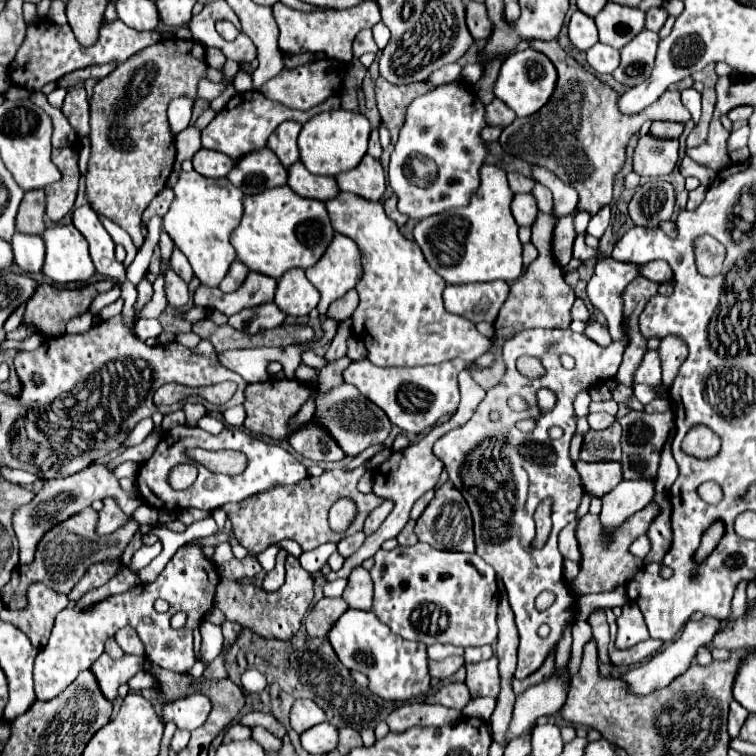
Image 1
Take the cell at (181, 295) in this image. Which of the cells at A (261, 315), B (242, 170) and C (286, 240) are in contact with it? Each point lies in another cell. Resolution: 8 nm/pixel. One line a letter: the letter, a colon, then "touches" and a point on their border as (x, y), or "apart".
A: apart
B: apart
C: apart

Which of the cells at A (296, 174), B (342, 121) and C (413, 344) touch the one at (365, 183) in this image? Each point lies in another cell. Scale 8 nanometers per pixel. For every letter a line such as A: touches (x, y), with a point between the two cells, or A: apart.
A: touches (337, 184)
B: touches (353, 167)
C: touches (360, 196)

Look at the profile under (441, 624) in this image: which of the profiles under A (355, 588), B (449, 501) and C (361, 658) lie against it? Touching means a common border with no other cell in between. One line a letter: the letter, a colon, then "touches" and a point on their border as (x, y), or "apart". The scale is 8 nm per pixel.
A: touches (373, 589)
B: touches (445, 549)
C: touches (396, 632)

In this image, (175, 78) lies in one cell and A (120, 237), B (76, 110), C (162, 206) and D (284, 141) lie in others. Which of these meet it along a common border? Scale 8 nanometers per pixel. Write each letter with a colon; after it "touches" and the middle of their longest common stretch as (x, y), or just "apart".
A: touches (121, 228)
B: touches (88, 119)
C: touches (148, 205)
D: apart

